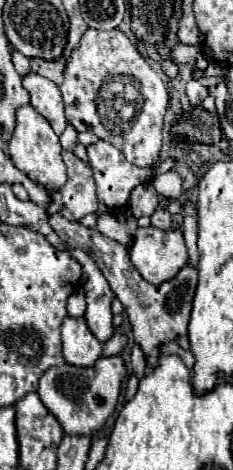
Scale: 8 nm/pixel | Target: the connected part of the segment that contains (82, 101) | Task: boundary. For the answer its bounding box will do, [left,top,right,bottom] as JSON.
[59,29,169,167]

